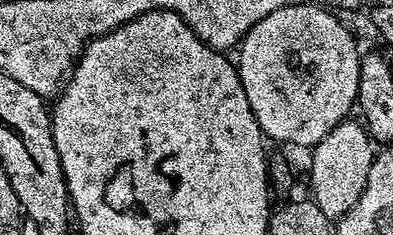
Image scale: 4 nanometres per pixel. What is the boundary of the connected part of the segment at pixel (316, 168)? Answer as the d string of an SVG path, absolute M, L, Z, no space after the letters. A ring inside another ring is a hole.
M345 119L338 122L311 150L312 153L312 193L311 200L330 219L339 219L350 212L354 203L366 187L366 175L370 175L374 142L367 129L359 120Z

